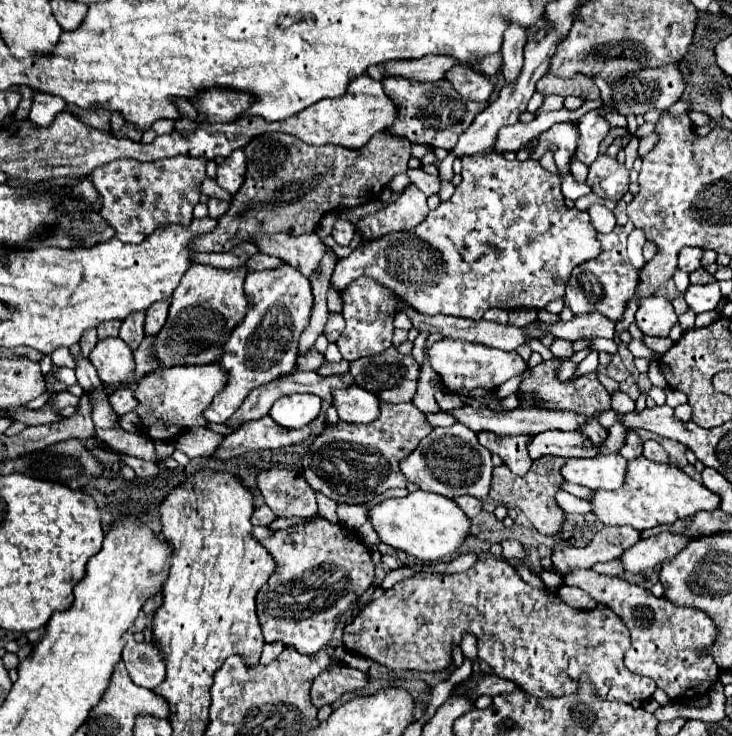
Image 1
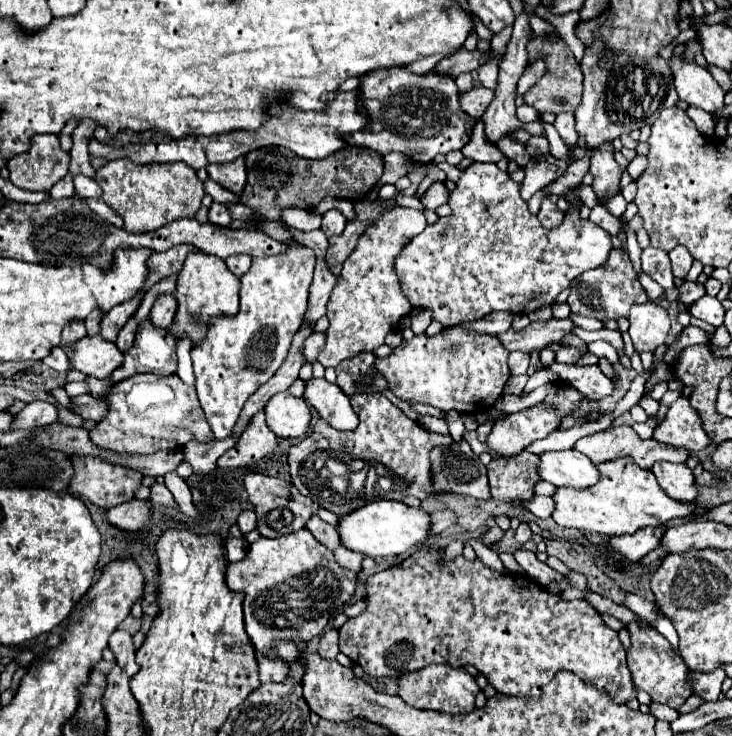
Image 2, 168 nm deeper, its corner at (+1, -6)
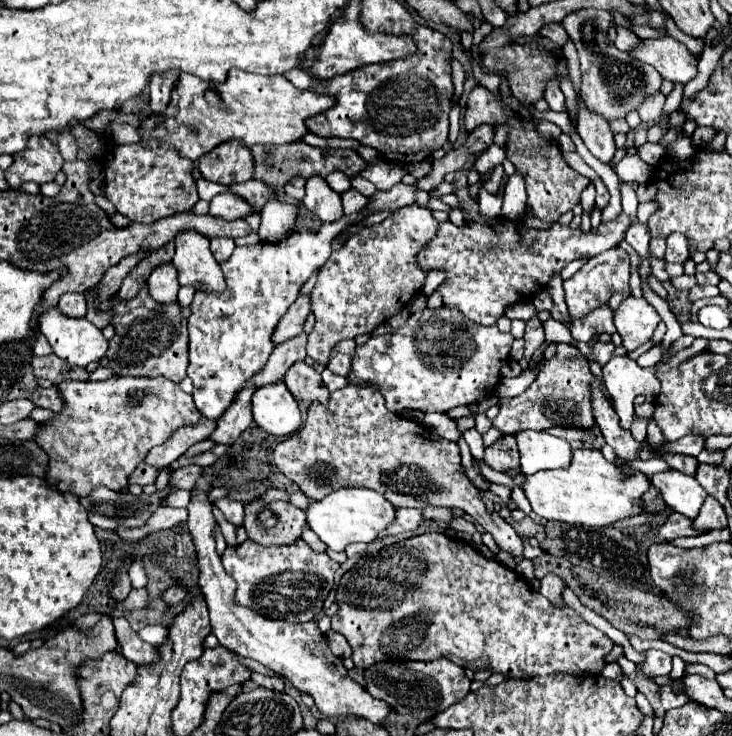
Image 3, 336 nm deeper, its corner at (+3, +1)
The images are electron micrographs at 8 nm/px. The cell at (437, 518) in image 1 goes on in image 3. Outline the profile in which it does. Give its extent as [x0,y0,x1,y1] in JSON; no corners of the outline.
[304,488,394,552]

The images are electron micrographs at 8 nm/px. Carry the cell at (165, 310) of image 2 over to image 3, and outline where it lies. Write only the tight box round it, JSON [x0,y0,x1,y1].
[148,262,178,304]

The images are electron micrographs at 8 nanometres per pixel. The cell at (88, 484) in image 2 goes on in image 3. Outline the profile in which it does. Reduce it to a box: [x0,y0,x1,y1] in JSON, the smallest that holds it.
[36,376,202,496]

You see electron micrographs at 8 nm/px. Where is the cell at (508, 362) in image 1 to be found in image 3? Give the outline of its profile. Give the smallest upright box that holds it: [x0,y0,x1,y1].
[348,306,514,412]

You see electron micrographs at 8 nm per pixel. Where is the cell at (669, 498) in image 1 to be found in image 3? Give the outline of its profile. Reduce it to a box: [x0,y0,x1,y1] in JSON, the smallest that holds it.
[522,450,648,526]

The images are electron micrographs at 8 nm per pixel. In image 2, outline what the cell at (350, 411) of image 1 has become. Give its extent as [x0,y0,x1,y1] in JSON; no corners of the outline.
[304,379,360,431]

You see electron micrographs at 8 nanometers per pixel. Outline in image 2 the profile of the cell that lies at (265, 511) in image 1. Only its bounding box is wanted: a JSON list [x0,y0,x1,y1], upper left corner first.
[238,511,256,535]

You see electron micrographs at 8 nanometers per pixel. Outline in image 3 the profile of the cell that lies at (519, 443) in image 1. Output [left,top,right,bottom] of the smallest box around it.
[492,342,596,434]

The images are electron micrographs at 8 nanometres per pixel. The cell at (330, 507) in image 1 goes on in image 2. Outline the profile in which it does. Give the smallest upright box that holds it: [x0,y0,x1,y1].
[306,515,340,549]

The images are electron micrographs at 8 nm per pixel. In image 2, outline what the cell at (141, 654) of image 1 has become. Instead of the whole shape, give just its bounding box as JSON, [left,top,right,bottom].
[110,629,138,677]

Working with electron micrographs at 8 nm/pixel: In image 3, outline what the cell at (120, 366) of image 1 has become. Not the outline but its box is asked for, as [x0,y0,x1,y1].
[38,308,108,368]

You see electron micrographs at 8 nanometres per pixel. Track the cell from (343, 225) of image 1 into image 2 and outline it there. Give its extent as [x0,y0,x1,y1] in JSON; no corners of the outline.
[322,209,346,237]

